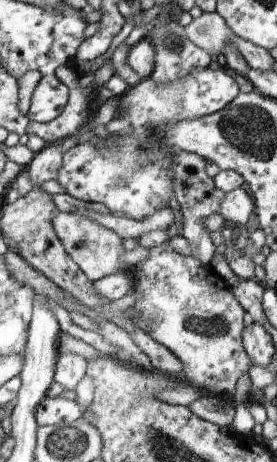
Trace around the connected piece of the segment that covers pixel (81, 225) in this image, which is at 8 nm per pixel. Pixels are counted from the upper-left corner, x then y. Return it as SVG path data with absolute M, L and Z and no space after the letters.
M59 211L59 214L53 218L53 228L55 228L55 234L59 237L59 240L63 243L66 253L75 261L75 264L87 275L89 280L95 282L105 276L118 273L123 264L121 255L126 250L123 248L122 238L113 230L89 220L89 218L83 218L83 216L77 216L77 214L64 213Z

